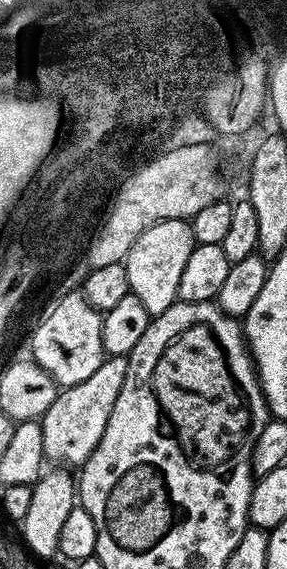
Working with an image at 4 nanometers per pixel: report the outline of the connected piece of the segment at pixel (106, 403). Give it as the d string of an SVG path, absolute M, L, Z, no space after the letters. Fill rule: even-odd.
M110 356L102 361L96 372L92 372L92 376L88 376L88 380L80 380L80 384L67 386L58 393L52 408L48 408L40 420L44 432L44 452L51 463L62 468L80 468L88 456L92 456L100 436L104 436L108 416L112 416L112 404L116 404L116 396L120 396L125 375L126 358Z

